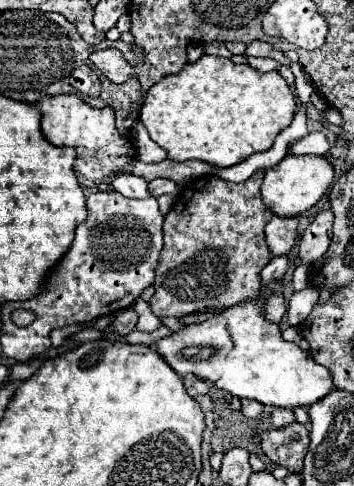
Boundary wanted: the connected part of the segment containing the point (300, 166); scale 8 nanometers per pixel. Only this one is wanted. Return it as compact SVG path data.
M305 154L305 156L285 156L277 166L265 172L261 184L263 204L277 216L297 216L319 202L333 182L333 166L325 156Z

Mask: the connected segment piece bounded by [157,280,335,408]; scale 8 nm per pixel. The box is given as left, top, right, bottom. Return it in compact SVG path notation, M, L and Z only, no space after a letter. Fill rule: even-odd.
M275 280L275 284L261 288L257 298L243 300L243 304L235 304L221 314L215 314L211 320L191 324L185 330L159 340L157 350L181 376L193 372L195 376L213 382L217 388L227 390L237 398L251 398L273 408L311 406L333 392L335 386L327 368L311 360L311 356L297 344L283 340L279 324L265 318L263 308L267 300L283 294L283 290L285 280ZM205 346L213 348L211 356L201 352Z

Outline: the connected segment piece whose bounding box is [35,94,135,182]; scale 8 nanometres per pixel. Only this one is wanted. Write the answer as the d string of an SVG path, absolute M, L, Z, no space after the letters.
M73 94L47 96L35 106L43 114L41 126L45 138L55 146L73 146L77 150L75 172L83 174L85 178L107 182L107 178L127 170L127 166L135 160L133 142L117 132L113 124L113 108L93 108Z

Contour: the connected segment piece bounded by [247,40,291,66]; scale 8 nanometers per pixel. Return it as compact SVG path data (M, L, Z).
M251 42L249 46L247 46L247 56L269 56L269 58L275 58L275 60L279 60L281 64L291 64L289 62L289 58L283 54L283 52L279 52L279 50L275 50L269 42Z

